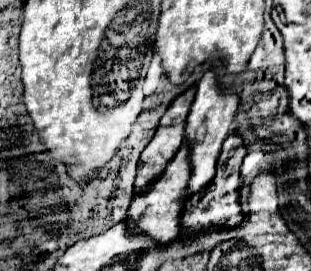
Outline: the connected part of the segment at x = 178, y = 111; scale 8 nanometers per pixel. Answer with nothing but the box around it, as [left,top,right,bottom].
[135,86,195,192]

